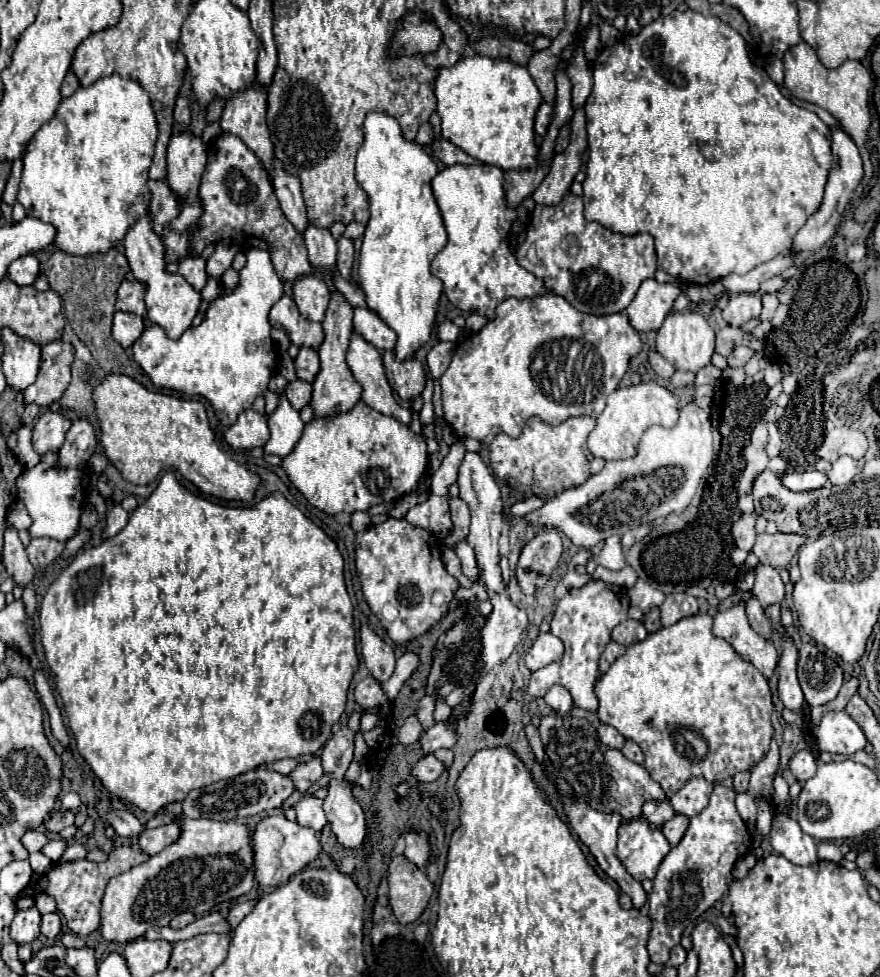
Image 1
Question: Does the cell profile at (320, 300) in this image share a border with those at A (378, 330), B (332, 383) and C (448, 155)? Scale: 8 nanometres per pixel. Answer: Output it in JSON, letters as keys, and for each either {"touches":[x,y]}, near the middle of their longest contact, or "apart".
{"A":"apart","B":{"touches":[327,307]},"C":"apart"}

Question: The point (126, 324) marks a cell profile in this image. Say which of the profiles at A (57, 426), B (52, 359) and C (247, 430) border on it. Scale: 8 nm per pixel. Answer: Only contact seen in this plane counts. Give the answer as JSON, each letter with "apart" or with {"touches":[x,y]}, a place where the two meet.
{"A":"apart","B":"apart","C":"apart"}

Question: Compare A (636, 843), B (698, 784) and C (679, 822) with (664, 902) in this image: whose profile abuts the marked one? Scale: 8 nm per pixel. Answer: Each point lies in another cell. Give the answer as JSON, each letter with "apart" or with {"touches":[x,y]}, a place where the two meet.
{"A":{"touches":[660,863]},"B":{"touches":[706,805]},"C":{"touches":[683,834]}}

